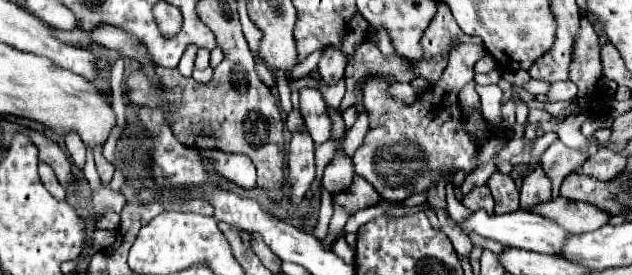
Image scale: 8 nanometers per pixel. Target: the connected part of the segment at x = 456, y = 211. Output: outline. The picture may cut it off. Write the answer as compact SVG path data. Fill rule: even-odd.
M448 183L446 185L446 210L450 217L457 223L460 221L464 221L472 215L472 212L467 209L461 201L457 200L454 191L453 191L453 183Z

